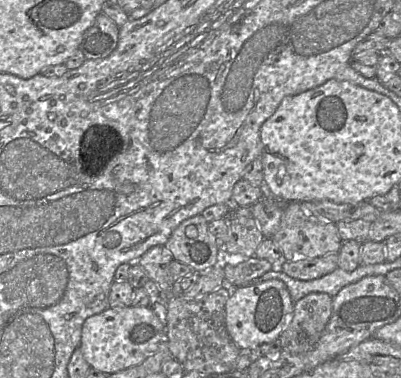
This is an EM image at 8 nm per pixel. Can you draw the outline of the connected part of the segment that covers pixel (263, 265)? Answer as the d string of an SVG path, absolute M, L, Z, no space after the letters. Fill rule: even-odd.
M241 255L228 256L230 263L224 267L224 278L232 291L244 285L258 283L255 282L256 279L273 269L273 264L266 259L259 259L255 256L250 258Z

